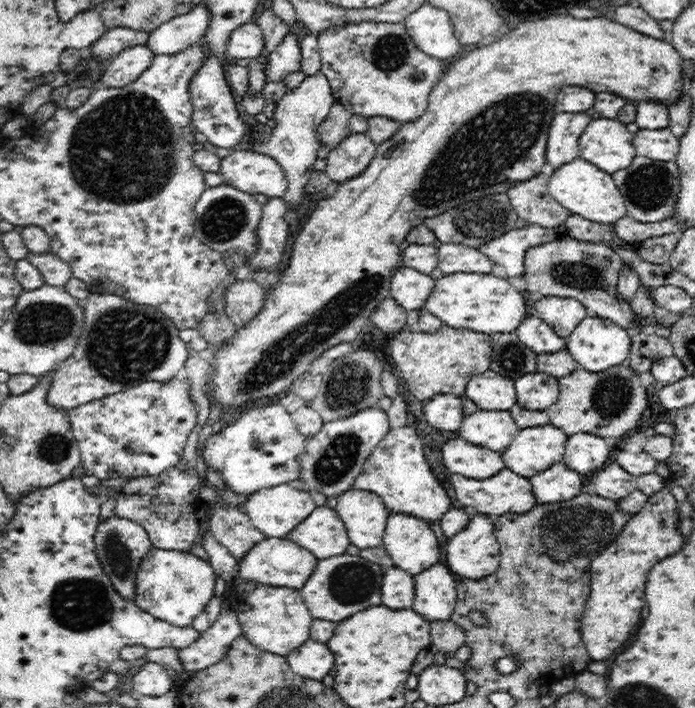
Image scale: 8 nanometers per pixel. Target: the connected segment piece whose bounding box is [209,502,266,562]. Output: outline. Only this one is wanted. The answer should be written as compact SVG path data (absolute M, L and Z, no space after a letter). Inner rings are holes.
M220 502L213 507L209 530L216 541L222 544L238 562L256 544L266 539L265 534L252 525L244 510L220 505Z

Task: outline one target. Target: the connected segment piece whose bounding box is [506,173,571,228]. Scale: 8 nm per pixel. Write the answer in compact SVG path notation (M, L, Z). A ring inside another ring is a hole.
M540 173L507 190L512 208L529 224L554 228L564 223L571 212L558 204L547 187L549 177Z

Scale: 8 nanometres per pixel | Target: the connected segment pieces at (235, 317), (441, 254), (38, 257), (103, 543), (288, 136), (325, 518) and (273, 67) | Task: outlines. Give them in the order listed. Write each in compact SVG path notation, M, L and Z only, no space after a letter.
M251 278L234 282L225 292L225 313L236 328L245 324L259 313L265 301L266 289Z
M442 243L437 248L438 268L444 275L454 273L480 273L492 272L492 261L477 248L463 244Z
M51 250L47 253L28 253L28 261L42 274L45 285L63 288L73 278L70 265Z
M113 516L99 523L94 538L97 558L101 562L101 567L106 573L106 576L111 580L116 592L122 598L134 601L136 574L138 574L140 562L142 562L145 555L153 548L146 529L132 520Z
M318 72L307 76L302 85L292 92L286 92L277 102L274 116L276 126L272 136L250 146L250 151L270 155L282 165L288 181L288 188L282 197L288 208L298 208L304 202L304 191L309 186L312 164L318 159L318 151L322 146L316 130L334 103L335 98L326 75Z
M326 506L317 507L288 534L287 538L296 543L296 545L310 551L312 555L316 556L316 559L341 558L341 555L345 554L347 548L351 545L346 525L344 525L344 522L342 522L334 509L327 508Z
M291 32L283 42L269 54L267 61L267 82L280 82L302 67L301 42Z

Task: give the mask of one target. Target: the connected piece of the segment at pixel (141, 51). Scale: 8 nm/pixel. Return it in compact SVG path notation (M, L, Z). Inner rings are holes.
M136 45L109 60L100 87L121 87L137 80L154 61L156 54L147 45Z

